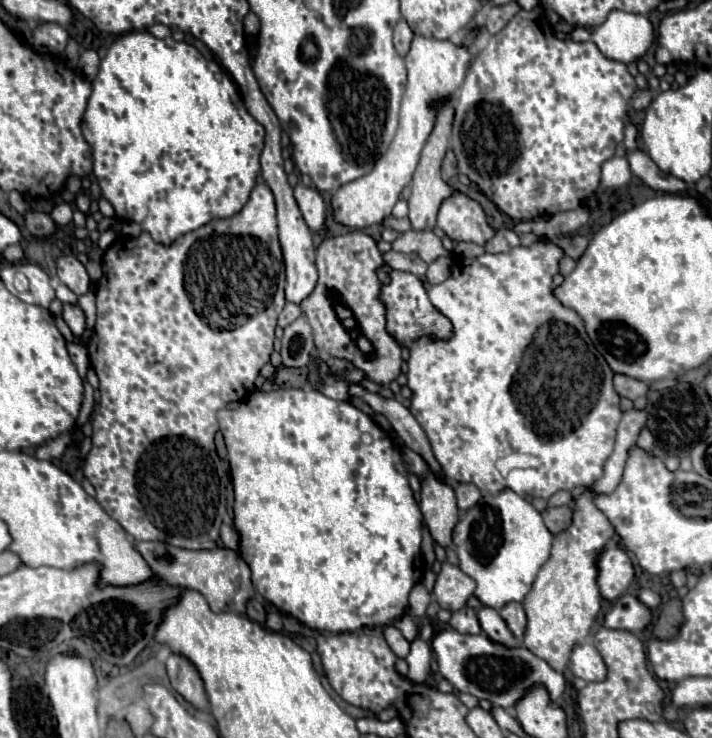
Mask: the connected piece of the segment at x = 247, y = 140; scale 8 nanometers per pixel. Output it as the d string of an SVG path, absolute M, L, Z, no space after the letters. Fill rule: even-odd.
M128 32L108 48L108 54L100 64L98 76L92 82L92 94L88 98L88 108L82 118L82 134L84 134L84 140L92 146L92 154L94 154L92 172L100 184L102 196L114 206L116 216L120 220L130 220L140 224L142 230L146 230L152 236L152 240L162 246L170 246L178 236L198 230L212 220L230 218L238 214L248 202L252 188L256 186L256 178L260 174L260 154L264 148L264 128L246 110L232 76L222 66L214 60L206 60L194 46L186 42L176 42L172 38L158 40L148 32Z

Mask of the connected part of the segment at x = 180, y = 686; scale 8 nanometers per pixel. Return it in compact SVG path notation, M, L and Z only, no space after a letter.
M170 654L170 658L166 660L166 670L170 676L170 684L178 694L182 694L198 710L208 708L208 696L204 690L204 682L196 666L188 658L184 658L182 654Z

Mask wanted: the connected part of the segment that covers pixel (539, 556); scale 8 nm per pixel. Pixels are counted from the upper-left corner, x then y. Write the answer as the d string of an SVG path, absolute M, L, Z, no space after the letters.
M504 488L498 494L484 494L482 500L478 502L478 506L466 510L466 514L460 518L460 522L454 528L452 542L456 544L460 570L464 574L468 574L470 578L474 578L474 582L476 582L474 596L480 600L482 606L500 610L510 602L522 602L526 598L526 594L532 590L538 570L550 558L552 534L544 526L540 512L528 500L524 500L510 488Z

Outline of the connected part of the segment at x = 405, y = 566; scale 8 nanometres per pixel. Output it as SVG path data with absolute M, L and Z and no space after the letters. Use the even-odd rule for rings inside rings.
M274 390L274 392L252 392L236 410L218 412L220 430L230 450L228 462L234 484L234 528L240 534L240 556L252 570L254 588L272 602L280 612L298 618L302 624L314 630L328 632L356 632L364 626L388 626L406 612L408 594L420 578L420 542L422 542L422 512L408 486L406 468L400 452L392 446L390 438L382 434L362 410L350 402L336 402L316 390ZM362 434L370 434L372 442L364 444Z

